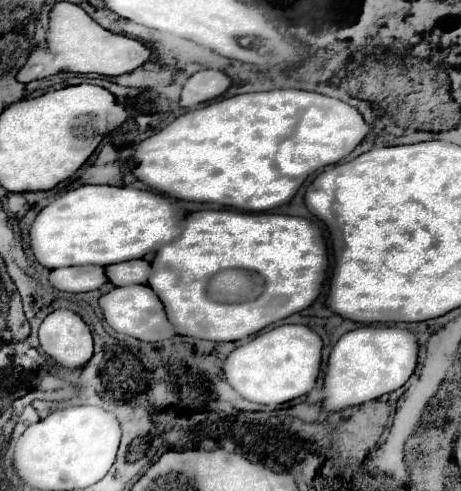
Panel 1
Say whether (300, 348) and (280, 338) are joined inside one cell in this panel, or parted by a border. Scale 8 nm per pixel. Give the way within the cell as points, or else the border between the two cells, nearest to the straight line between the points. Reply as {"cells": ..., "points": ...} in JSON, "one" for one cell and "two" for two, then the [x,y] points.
{"cells":"one","points":[[288,348]]}

